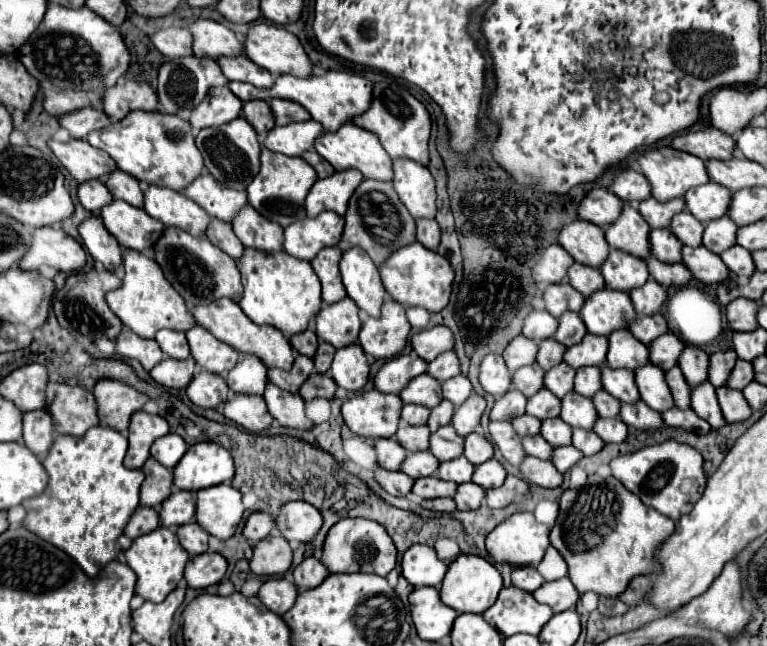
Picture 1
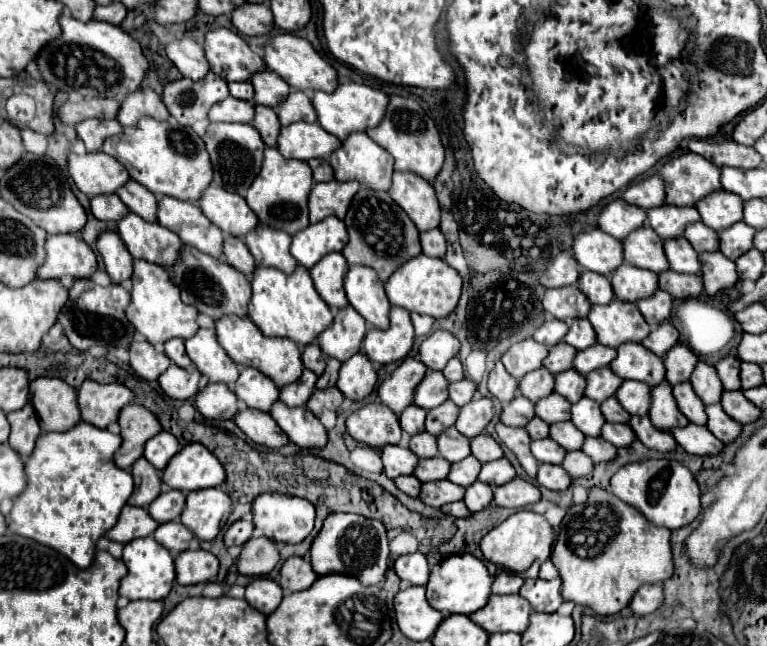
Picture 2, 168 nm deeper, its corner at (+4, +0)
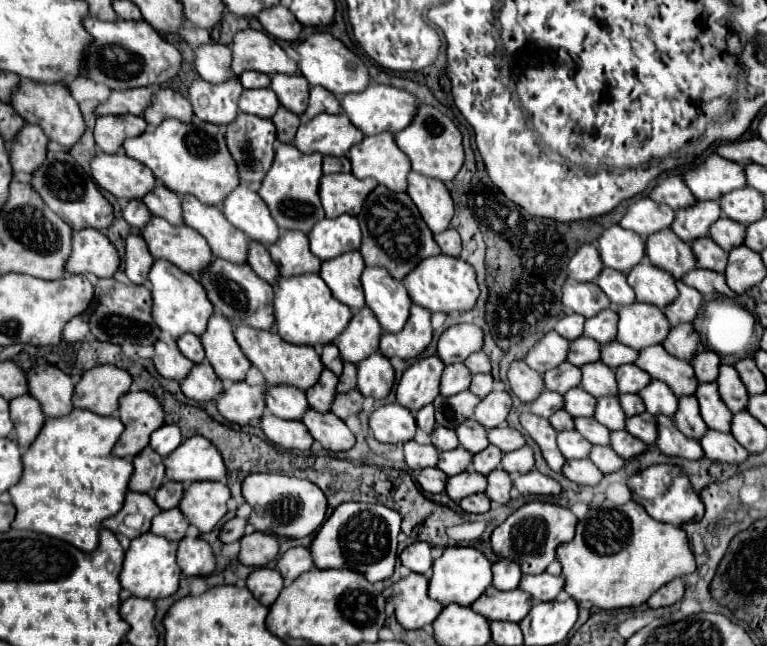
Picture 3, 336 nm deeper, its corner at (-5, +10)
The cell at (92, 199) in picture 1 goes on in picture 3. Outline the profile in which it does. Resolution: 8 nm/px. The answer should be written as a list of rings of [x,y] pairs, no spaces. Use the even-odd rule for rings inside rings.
[[[131,200],[123,212],[123,218],[135,228],[145,228],[151,220],[151,212],[147,210],[147,206],[141,200]]]

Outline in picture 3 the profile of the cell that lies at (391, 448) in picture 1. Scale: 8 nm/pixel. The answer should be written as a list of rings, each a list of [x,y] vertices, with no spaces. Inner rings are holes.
[[[409,440],[405,446],[405,462],[413,470],[423,470],[427,466],[437,466],[439,462],[439,450],[433,444],[417,444],[415,440]]]

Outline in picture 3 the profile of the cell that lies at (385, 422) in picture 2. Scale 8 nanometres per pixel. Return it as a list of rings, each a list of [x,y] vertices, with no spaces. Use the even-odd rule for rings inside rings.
[[[385,404],[377,408],[369,418],[369,426],[373,436],[385,444],[409,442],[417,430],[413,414],[401,404]]]

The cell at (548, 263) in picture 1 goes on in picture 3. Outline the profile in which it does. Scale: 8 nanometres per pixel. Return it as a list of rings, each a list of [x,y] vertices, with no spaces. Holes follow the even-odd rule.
[[[593,244],[581,246],[567,266],[569,278],[577,282],[593,282],[601,274],[601,270],[603,270],[603,264]]]

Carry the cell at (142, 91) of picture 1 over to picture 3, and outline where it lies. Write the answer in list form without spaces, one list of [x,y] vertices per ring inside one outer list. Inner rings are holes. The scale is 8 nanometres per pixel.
[[[161,88],[153,100],[153,104],[145,110],[143,118],[151,126],[159,126],[165,118],[177,118],[181,122],[193,120],[193,108],[191,102],[181,96],[179,92],[173,92],[169,88]]]

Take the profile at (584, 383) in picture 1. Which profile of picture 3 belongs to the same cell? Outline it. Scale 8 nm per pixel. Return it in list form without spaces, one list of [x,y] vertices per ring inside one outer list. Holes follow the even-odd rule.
[[[625,364],[617,368],[615,374],[617,374],[617,384],[619,384],[619,394],[641,392],[641,388],[645,388],[651,382],[651,376],[645,370],[637,368],[635,364]]]

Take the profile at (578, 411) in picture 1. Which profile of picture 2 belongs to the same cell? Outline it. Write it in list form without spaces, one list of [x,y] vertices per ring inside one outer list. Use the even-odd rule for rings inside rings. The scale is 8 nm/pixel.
[[[580,398],[570,408],[570,422],[586,436],[600,436],[600,426],[604,424],[604,416],[600,414],[600,404],[590,398]]]

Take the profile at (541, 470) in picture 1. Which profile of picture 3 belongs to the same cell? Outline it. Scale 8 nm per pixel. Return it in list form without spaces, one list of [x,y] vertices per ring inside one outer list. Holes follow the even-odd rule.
[[[567,460],[563,474],[577,482],[577,484],[587,484],[587,486],[597,486],[603,478],[603,474],[599,472],[599,468],[591,462],[591,460]]]

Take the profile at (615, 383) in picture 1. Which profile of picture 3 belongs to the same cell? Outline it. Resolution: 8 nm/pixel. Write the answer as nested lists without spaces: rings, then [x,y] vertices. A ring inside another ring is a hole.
[[[653,380],[647,388],[641,390],[639,396],[643,398],[647,410],[655,416],[659,416],[659,414],[675,416],[675,412],[677,412],[677,404],[679,404],[677,396],[673,396],[669,386],[659,380]]]

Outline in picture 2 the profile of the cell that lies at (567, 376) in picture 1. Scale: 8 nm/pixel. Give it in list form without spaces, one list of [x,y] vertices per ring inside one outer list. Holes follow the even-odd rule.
[[[564,370],[554,378],[554,392],[564,396],[568,402],[576,402],[576,398],[584,396],[584,376],[576,370]]]

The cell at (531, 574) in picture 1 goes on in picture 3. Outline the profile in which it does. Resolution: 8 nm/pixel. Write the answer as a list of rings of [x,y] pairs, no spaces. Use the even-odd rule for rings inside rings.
[[[499,560],[493,564],[491,586],[497,590],[513,590],[521,580],[521,568],[513,560]]]

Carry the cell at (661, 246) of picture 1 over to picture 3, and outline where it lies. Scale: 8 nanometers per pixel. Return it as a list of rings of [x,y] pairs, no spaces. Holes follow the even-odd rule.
[[[699,238],[691,244],[695,256],[697,256],[697,266],[707,268],[707,270],[715,270],[715,272],[725,272],[727,268],[727,252],[717,246],[711,238]]]

